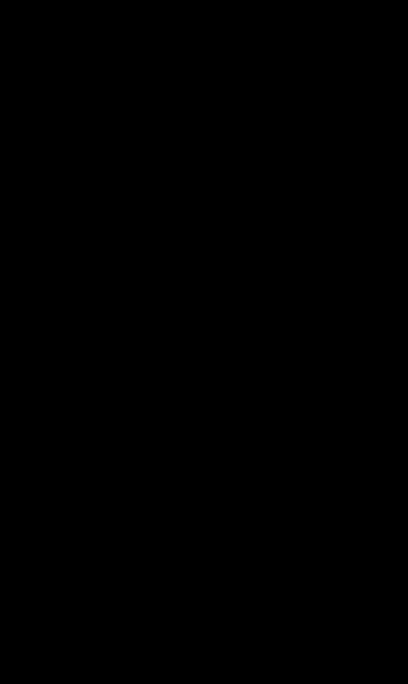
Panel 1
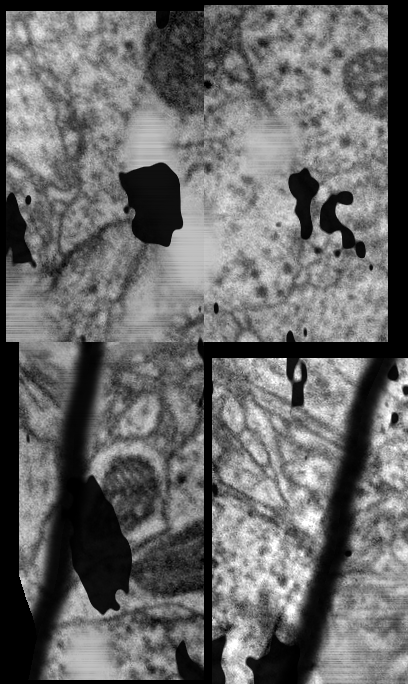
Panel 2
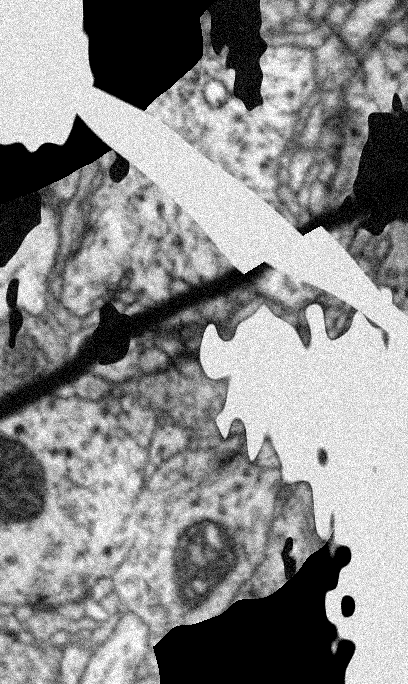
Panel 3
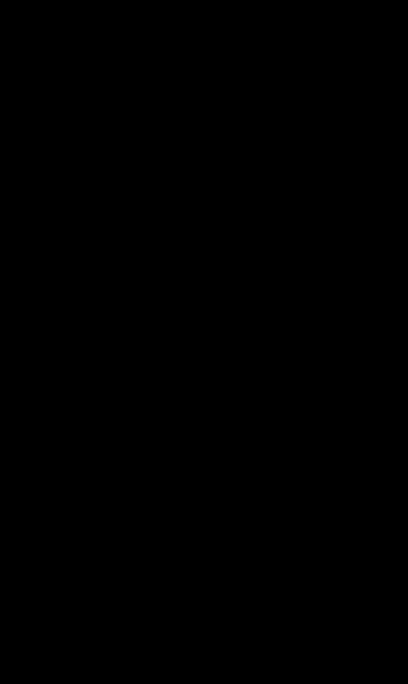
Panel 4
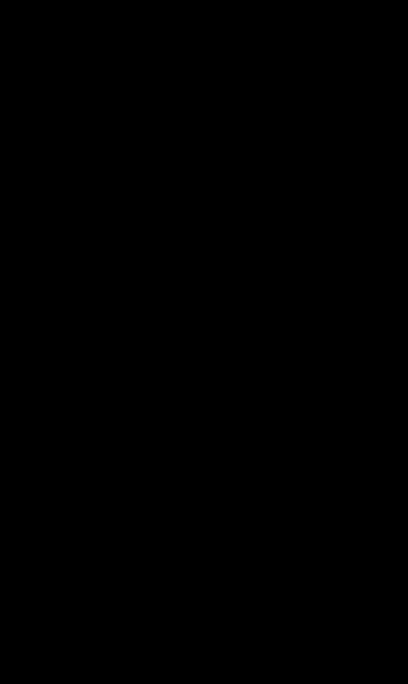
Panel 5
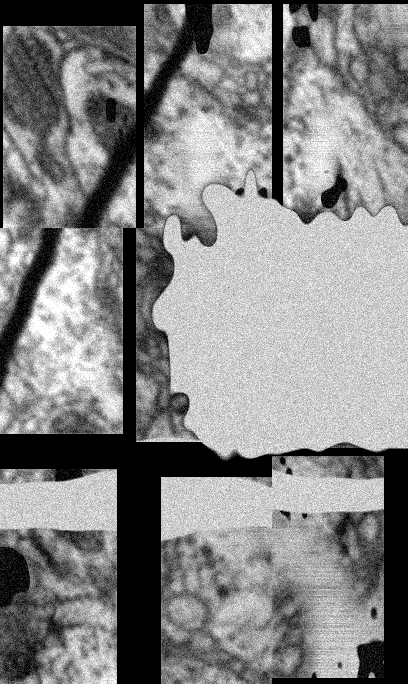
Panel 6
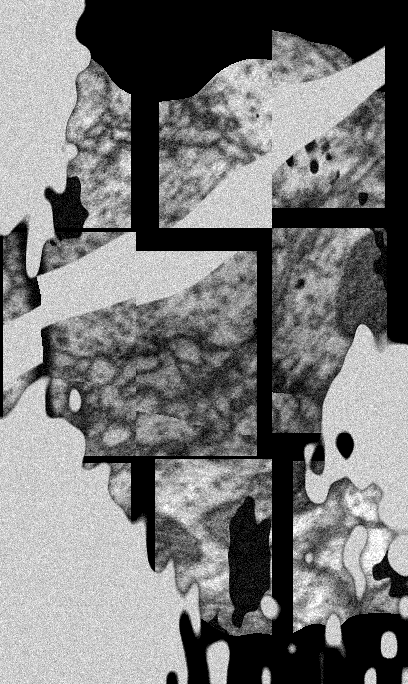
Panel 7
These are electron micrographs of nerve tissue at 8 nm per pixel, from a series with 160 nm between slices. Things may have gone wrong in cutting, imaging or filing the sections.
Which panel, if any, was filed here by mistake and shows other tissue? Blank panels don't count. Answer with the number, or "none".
none

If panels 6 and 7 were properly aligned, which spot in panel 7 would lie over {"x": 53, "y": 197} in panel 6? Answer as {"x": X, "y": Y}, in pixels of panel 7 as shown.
{"x": 342, "y": 185}

